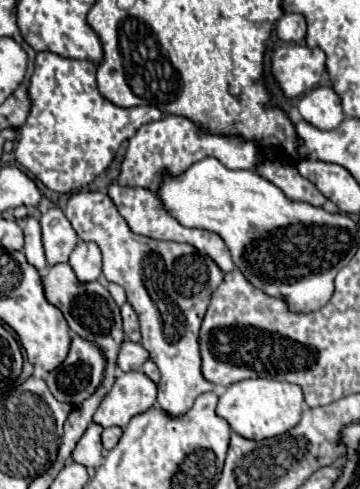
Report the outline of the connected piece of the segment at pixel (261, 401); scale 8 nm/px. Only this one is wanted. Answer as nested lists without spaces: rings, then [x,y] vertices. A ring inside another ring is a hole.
[[[250,378],[234,382],[220,396],[216,414],[222,416],[234,432],[248,440],[264,440],[272,436],[280,436],[294,426],[298,426],[304,408],[304,394],[298,384],[280,382],[272,378]]]

